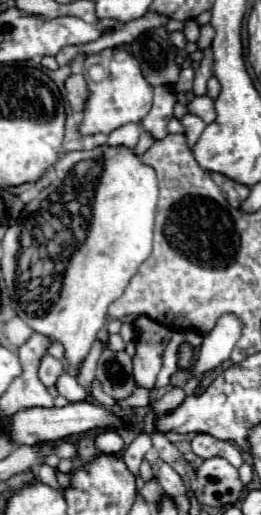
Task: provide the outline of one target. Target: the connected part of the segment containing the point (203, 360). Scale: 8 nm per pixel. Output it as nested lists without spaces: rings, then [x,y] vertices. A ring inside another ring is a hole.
[[[234,315],[220,317],[216,327],[204,337],[204,341],[198,349],[196,361],[192,363],[188,373],[192,377],[200,377],[206,371],[212,371],[212,369],[220,367],[224,361],[228,361],[230,351],[234,349],[236,341],[240,339],[240,331],[242,331],[240,319],[236,319]]]

